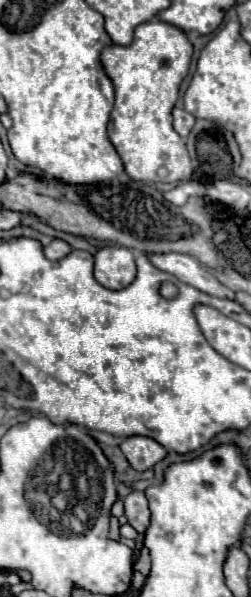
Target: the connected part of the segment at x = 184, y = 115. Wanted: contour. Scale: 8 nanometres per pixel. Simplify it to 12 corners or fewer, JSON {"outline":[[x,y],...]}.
{"outline":[[174,108],[174,130],[186,138],[194,116],[184,108]]}

